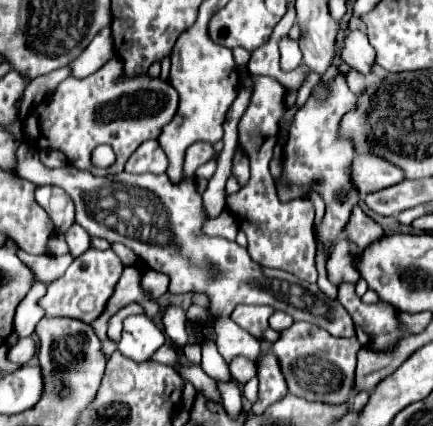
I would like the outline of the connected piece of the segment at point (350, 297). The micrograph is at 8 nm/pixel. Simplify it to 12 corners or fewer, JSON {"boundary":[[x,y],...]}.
{"boundary":[[354,284],[338,300],[364,348],[388,350],[402,336],[396,310],[364,304]]}

